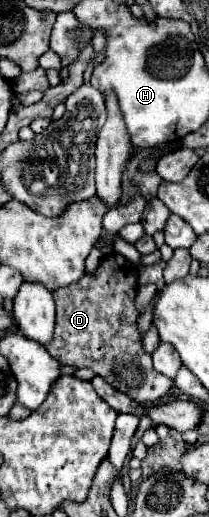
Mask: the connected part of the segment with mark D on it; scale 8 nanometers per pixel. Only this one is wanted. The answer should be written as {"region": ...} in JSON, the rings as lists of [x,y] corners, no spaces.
{"region":[[[108,253],[94,273],[86,273],[76,285],[52,293],[56,301],[56,329],[46,349],[62,365],[88,367],[116,391],[144,405],[166,395],[174,383],[154,371],[152,357],[142,349],[142,337],[136,329],[136,291],[136,267],[122,255]]]}

